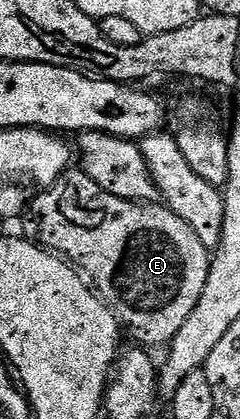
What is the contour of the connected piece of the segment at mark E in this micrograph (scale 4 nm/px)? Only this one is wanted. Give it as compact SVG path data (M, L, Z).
M81 170L63 172L56 183L39 192L42 193L31 199L24 216L26 228L31 232L27 233L41 247L81 269L119 321L134 331L139 345L169 345L176 334L180 334L180 326L188 322L188 314L196 310L196 302L200 302L200 294L204 294L204 282L208 282L212 252L196 238L196 230L161 203L137 204L116 198L116 194L108 194L108 190L100 190L100 186Z

